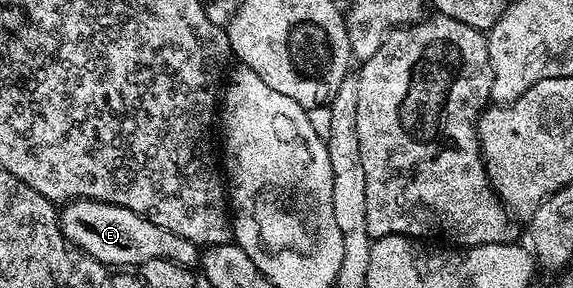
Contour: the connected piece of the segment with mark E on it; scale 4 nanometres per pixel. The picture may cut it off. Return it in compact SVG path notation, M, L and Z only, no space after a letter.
M92 199L70 200L59 211L59 227L73 246L111 269L131 269L134 263L136 266L154 259L168 259L182 267L194 268L201 259L200 248L193 241L177 237L177 233L153 225L153 221L143 215L112 203L98 203Z

